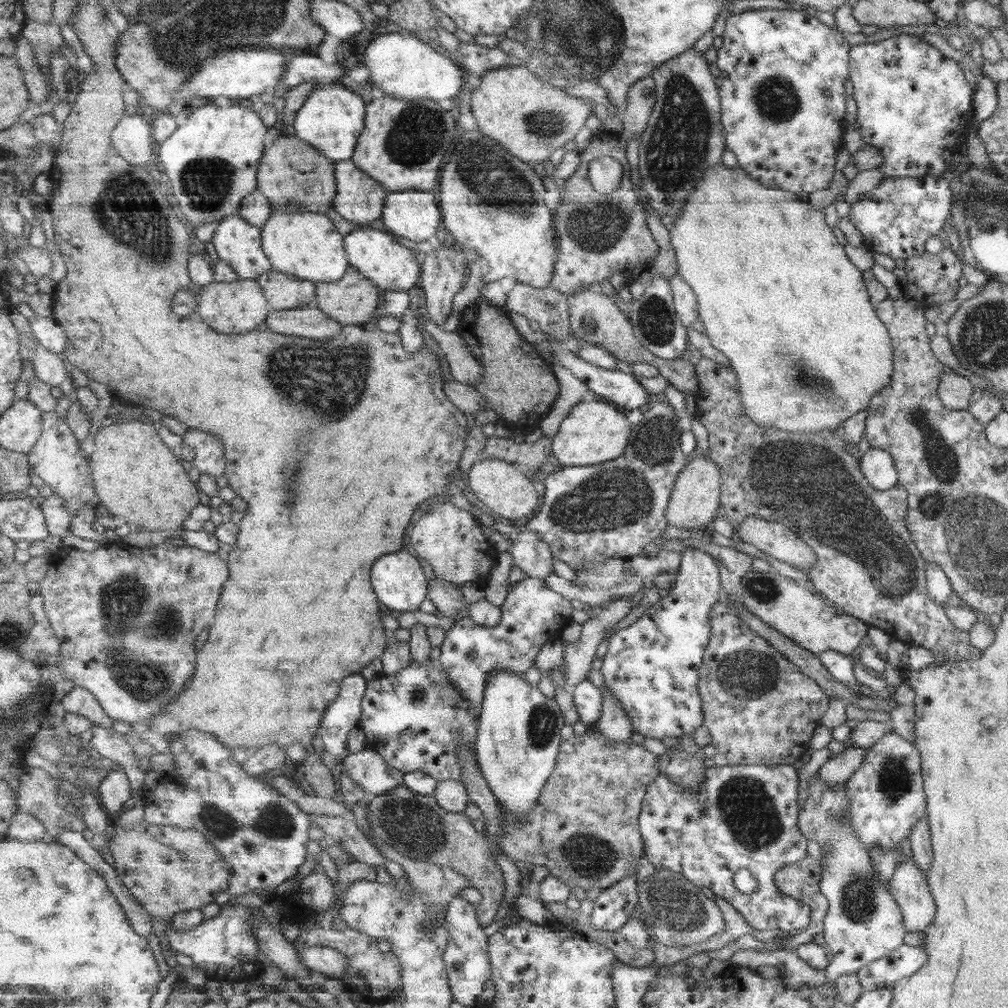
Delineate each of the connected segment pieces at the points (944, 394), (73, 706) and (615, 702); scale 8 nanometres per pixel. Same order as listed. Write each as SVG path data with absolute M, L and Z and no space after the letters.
M954 371L942 373L940 377L937 389L940 402L950 410L966 410L974 392L974 384Z
M75 685L73 691L62 700L67 713L75 712L93 720L94 725L114 730L114 719L108 715L104 705L98 700L96 694L88 688Z
M605 686L602 689L604 692L604 711L602 719L596 727L601 734L616 741L631 739L637 731L633 719L624 708L624 703L612 693L610 687Z

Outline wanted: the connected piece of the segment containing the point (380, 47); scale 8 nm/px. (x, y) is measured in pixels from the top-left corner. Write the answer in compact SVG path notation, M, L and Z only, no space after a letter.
M402 32L386 34L372 42L366 52L366 65L372 69L370 78L377 93L394 95L399 100L430 99L440 102L452 102L466 88L468 75L458 62L440 54L426 44L426 38L406 38Z

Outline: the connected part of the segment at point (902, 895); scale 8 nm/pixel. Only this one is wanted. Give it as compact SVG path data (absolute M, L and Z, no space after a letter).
M912 859L900 862L888 882L888 892L902 912L908 932L924 932L934 920L935 900L927 877Z

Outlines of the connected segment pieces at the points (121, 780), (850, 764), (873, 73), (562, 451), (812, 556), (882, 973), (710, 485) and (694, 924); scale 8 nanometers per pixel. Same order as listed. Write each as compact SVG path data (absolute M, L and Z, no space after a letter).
M114 767L108 778L102 782L99 791L107 810L120 814L121 810L125 808L126 802L134 798L132 789L133 786L127 772Z
M847 745L842 752L832 754L830 759L818 769L816 776L818 780L822 780L822 784L830 788L844 784L850 775L864 763L864 755L866 755L866 749Z
M898 31L883 35L881 41L876 43L863 43L850 46L850 80L854 87L853 97L858 105L858 116L856 116L855 125L860 126L861 139L864 144L874 146L882 151L885 162L879 167L883 171L885 178L919 178L924 174L932 174L933 176L949 175L949 165L954 158L954 153L960 151L962 145L965 144L971 127L974 124L971 115L971 107L973 106L972 87L968 83L960 62L948 58L940 53L932 44L924 41L918 35L907 35Z
M601 399L581 402L571 410L560 432L553 437L554 454L562 467L601 465L626 454L632 430L634 426L628 418L628 412L618 410L613 403Z
M748 516L742 524L735 526L735 530L737 540L753 544L776 560L804 573L816 564L816 553L812 547L780 522Z
M902 944L884 958L864 965L856 976L864 991L890 989L898 980L918 972L926 964L926 953L920 946Z
M695 455L690 458L686 470L682 471L678 479L677 488L670 502L668 522L672 526L680 526L690 529L692 532L707 531L710 522L719 515L720 488L721 488L720 465L706 455Z
M670 869L657 870L643 882L639 903L643 910L642 917L648 918L648 924L654 928L655 939L664 945L689 947L706 942L714 934L726 930L726 923L716 901L704 895L701 888L686 875Z

